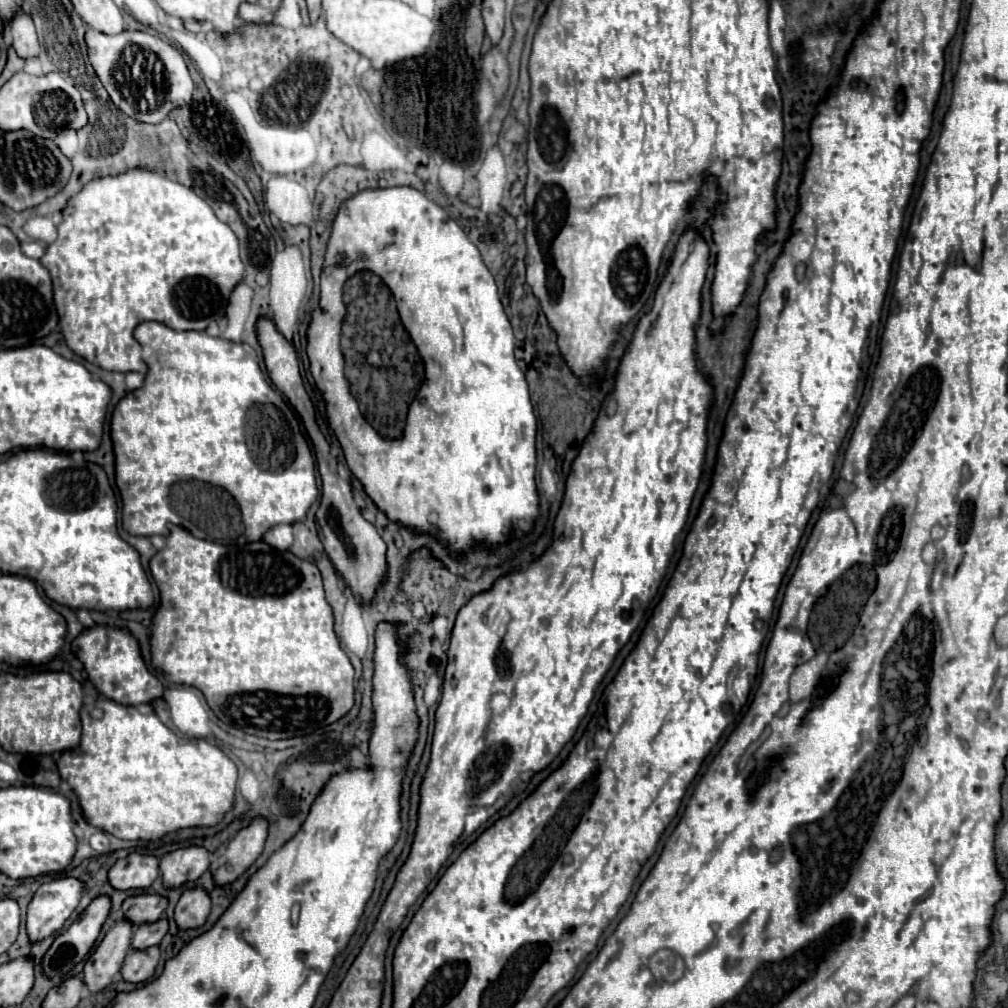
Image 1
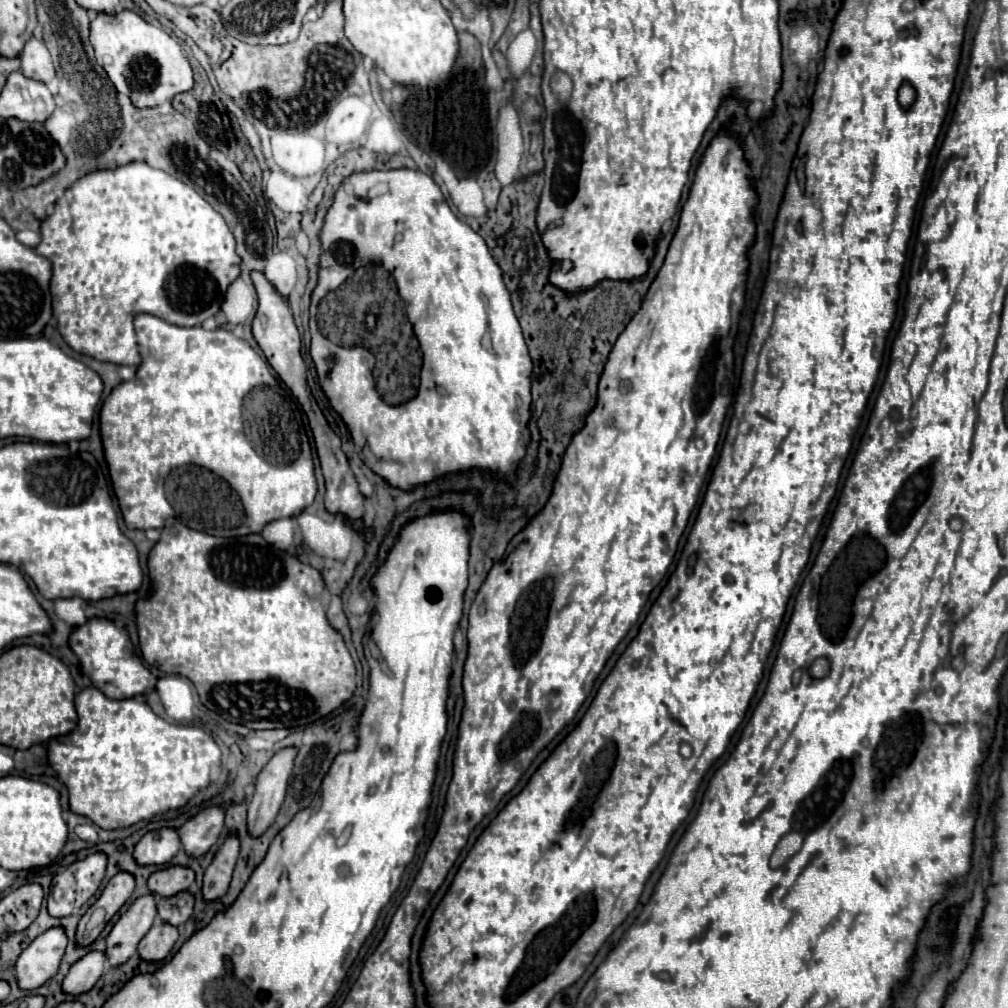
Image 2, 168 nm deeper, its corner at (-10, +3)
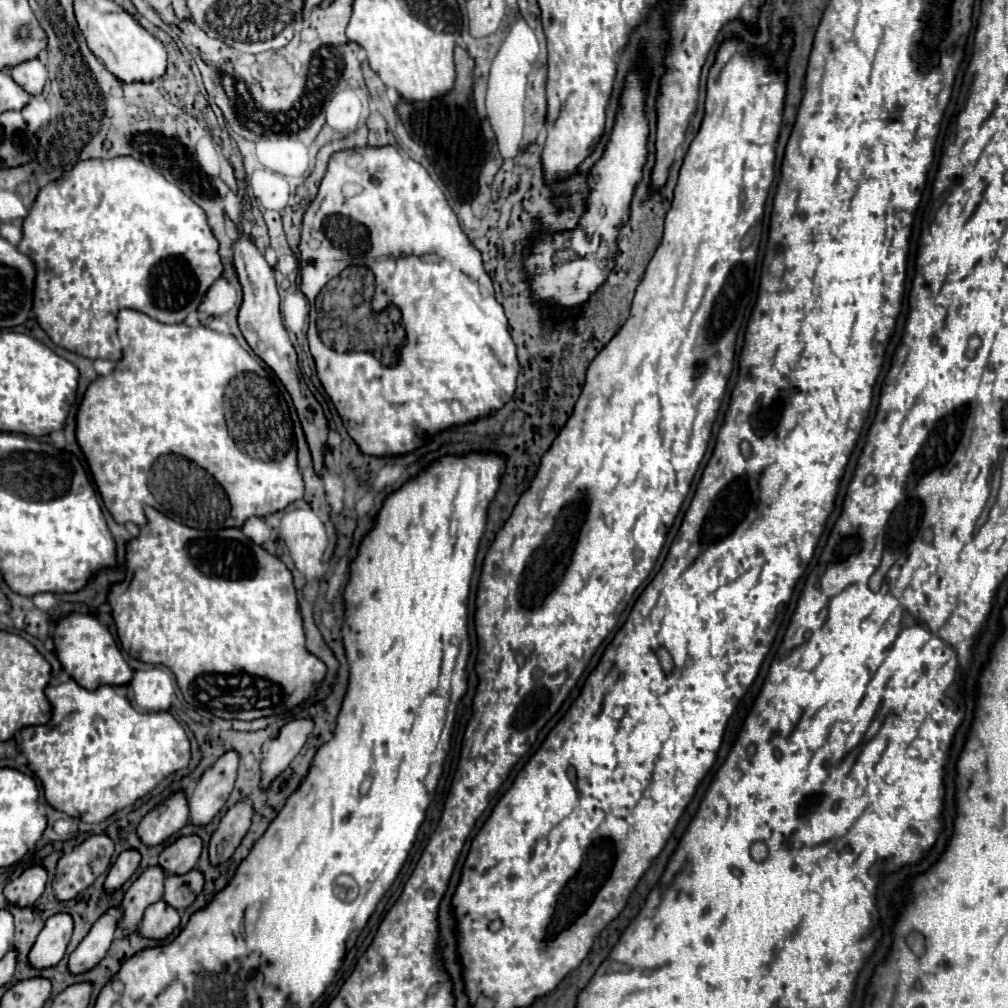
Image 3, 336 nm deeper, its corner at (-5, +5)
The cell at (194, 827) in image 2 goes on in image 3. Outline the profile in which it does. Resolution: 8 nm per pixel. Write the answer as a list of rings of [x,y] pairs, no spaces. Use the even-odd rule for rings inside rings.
[[[235,752],[223,754],[197,782],[189,796],[189,816],[195,826],[207,826],[225,806],[237,776],[239,756]]]

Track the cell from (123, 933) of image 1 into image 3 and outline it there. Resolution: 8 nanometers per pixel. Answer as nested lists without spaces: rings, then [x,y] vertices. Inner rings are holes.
[[[159,866],[147,868],[125,892],[121,902],[121,934],[129,936],[137,932],[137,926],[143,918],[145,908],[159,902],[163,896],[163,880],[165,872]]]

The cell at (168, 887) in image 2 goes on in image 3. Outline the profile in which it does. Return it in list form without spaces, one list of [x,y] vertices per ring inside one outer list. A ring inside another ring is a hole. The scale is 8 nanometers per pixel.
[[[199,836],[179,838],[159,854],[159,868],[163,868],[165,874],[177,874],[177,876],[187,874],[189,870],[195,868],[199,854],[201,854]]]

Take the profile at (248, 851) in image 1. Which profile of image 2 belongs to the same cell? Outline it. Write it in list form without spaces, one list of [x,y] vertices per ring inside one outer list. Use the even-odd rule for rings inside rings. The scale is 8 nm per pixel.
[[[296,746],[280,748],[258,774],[256,790],[248,806],[248,830],[252,836],[260,836],[274,822],[286,794],[288,778],[292,774],[294,760],[298,756]]]

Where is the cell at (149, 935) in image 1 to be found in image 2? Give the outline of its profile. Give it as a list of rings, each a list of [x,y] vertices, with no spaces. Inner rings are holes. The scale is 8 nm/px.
[[[188,890],[178,892],[176,896],[158,896],[158,914],[164,922],[170,922],[174,926],[184,924],[194,910],[194,894],[190,894]]]

